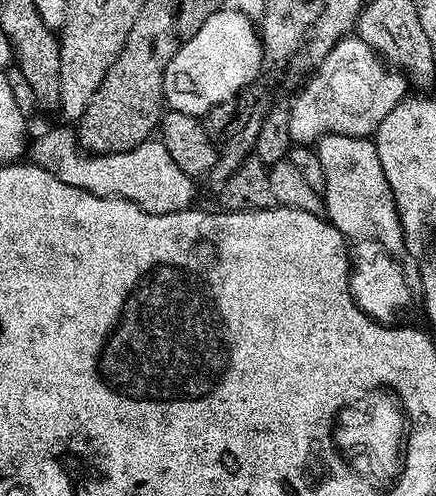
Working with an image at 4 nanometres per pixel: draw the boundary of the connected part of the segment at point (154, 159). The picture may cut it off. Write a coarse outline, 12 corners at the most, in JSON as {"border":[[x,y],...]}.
{"border":[[71,128],[29,144],[64,185],[128,199],[187,210],[195,180],[160,141],[96,155]]}

